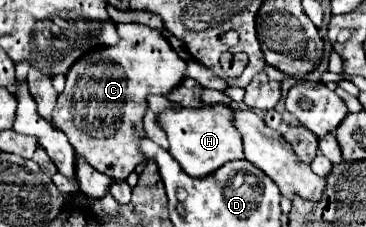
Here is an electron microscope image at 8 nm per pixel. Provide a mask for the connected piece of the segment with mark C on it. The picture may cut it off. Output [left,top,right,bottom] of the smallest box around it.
[52,23,186,179]

